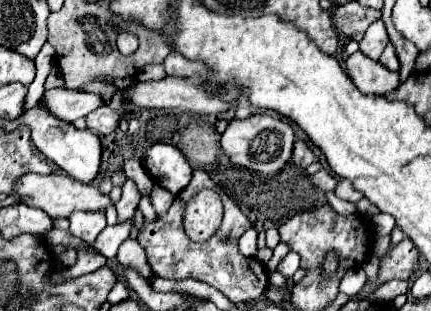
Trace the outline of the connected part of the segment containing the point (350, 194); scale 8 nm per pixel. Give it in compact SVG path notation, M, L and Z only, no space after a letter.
M339 180L339 184L337 184L337 188L335 188L335 194L339 196L339 198L343 198L343 200L349 200L349 202L359 202L361 198L363 198L363 194L361 192L357 192L355 188L353 188L353 184L349 182L349 180Z

